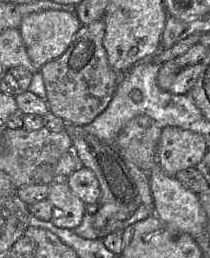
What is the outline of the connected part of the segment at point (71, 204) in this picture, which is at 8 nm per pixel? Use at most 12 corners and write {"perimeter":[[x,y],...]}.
{"perimeter":[[65,180],[50,185],[51,222],[75,229],[86,204]]}

